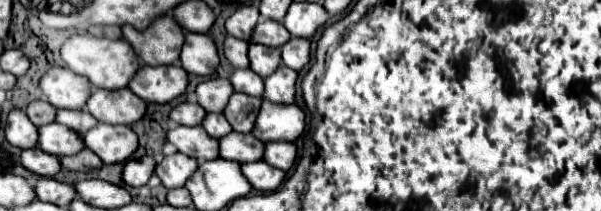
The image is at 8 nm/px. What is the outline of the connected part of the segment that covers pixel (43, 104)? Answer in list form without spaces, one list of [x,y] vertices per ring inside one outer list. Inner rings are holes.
[[[34,101],[34,103],[30,103],[30,107],[26,109],[26,115],[30,117],[30,121],[34,123],[34,125],[38,125],[38,127],[42,127],[42,125],[48,125],[48,123],[54,123],[56,121],[56,107],[52,105],[50,107],[50,103],[48,101]]]

